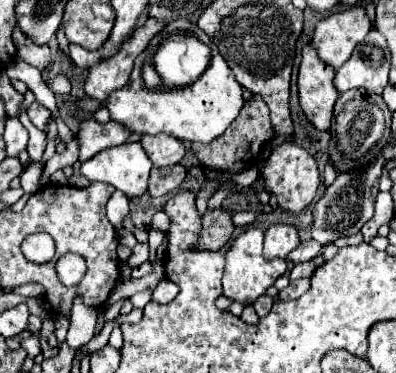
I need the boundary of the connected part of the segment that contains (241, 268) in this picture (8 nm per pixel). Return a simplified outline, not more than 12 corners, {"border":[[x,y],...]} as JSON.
{"border":[[247,228],[225,256],[223,296],[253,304],[287,272],[267,262],[263,230]]}

